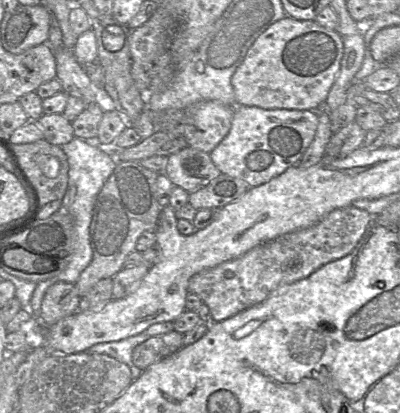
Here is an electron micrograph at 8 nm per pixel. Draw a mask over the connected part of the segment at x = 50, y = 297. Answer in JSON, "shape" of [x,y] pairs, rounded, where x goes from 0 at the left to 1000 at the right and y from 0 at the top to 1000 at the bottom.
{"shape":[[[168,683],[133,688],[108,719],[100,777],[113,789],[128,789],[150,772],[190,758],[200,726],[188,688]]]}

